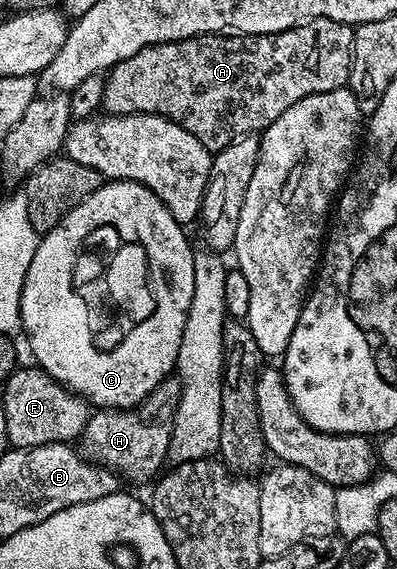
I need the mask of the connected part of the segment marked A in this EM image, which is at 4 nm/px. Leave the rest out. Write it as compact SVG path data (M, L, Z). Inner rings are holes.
M316 18L312 24L293 26L279 34L197 34L179 42L152 44L110 67L101 109L110 116L159 114L171 118L192 132L206 150L217 152L245 134L267 130L292 104L308 95L343 89L350 80L353 47L354 27L327 18Z

